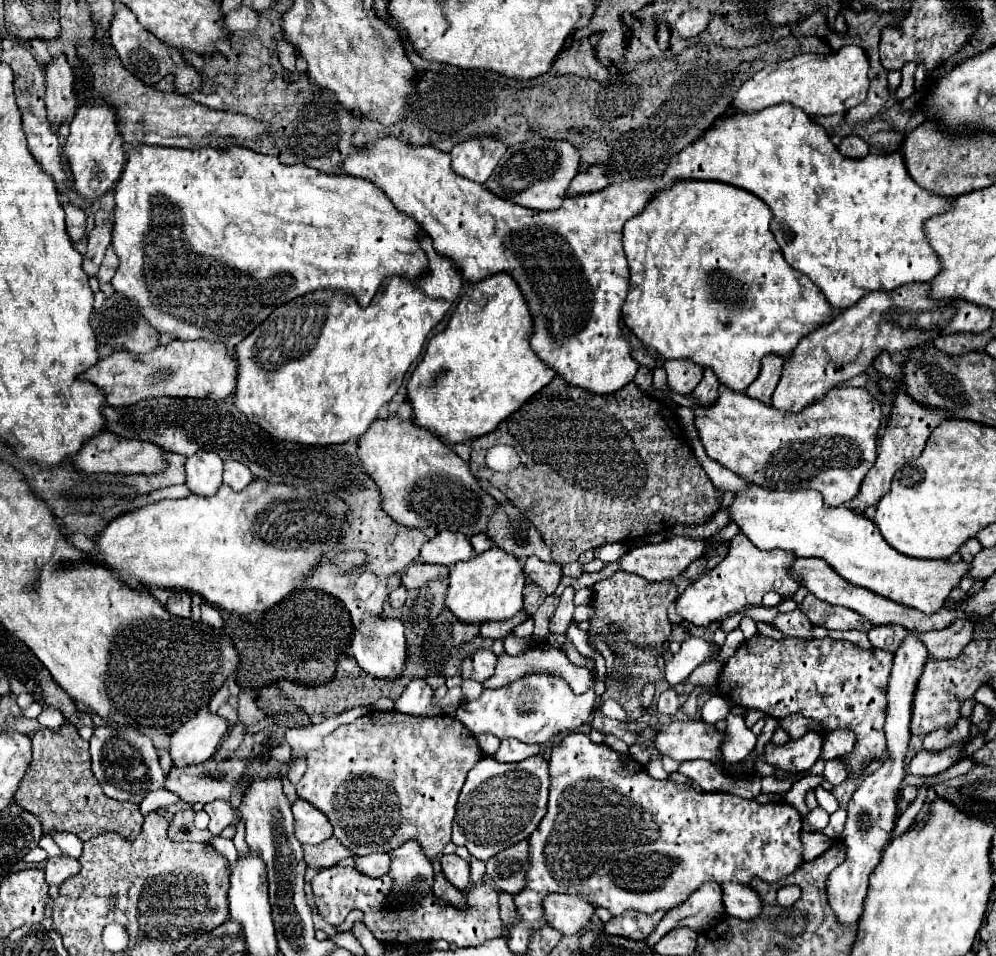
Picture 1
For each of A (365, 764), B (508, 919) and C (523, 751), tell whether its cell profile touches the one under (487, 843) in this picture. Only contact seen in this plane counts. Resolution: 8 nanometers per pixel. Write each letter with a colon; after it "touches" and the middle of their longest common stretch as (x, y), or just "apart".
A: touches (459, 795)
B: apart
C: touches (514, 762)

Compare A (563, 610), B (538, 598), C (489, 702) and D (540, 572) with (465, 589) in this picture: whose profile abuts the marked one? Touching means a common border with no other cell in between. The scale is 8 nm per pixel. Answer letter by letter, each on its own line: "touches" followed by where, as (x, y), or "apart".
A: apart
B: touches (522, 595)
C: apart
D: touches (524, 573)

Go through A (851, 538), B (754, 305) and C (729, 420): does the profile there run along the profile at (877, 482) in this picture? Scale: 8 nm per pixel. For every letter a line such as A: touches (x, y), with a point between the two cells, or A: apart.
A: touches (853, 509)
B: apart
C: touches (865, 473)

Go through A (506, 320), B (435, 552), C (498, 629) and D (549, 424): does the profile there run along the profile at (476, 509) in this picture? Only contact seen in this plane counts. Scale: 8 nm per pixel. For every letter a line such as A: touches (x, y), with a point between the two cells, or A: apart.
A: touches (431, 432)
B: touches (455, 531)
C: apart
D: touches (471, 471)

